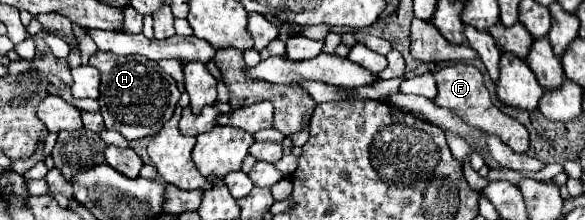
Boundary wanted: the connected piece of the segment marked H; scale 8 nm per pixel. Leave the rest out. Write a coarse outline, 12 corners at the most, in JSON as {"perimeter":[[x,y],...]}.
{"perimeter":[[97,51],[105,127],[127,141],[171,119],[179,89],[155,61]]}

